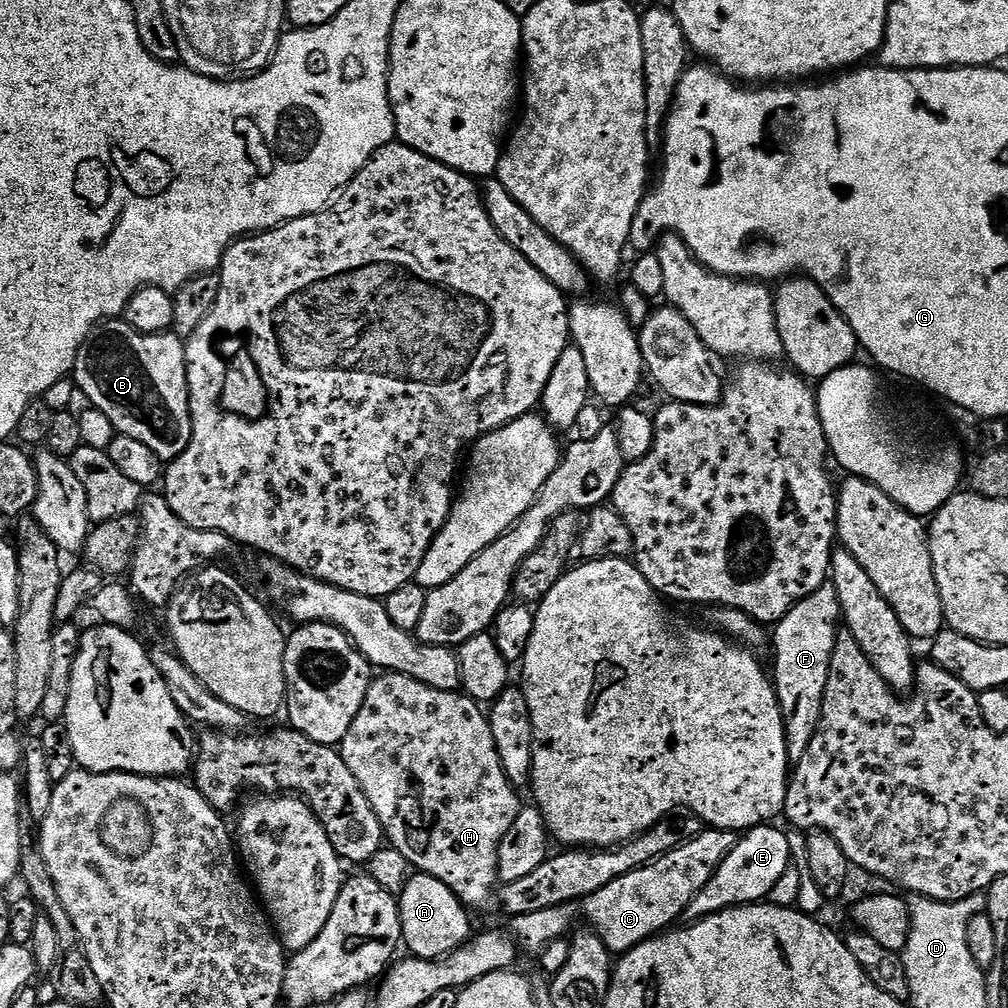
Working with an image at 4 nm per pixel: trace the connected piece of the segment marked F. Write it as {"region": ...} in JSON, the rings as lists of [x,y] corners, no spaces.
{"region":[[[832,587],[814,590],[798,602],[776,625],[770,644],[776,647],[774,683],[776,697],[782,710],[788,759],[795,762],[810,750],[810,742],[820,725],[822,702],[826,694],[826,678],[830,674],[830,658],[834,654],[836,636],[842,631],[838,594]]]}

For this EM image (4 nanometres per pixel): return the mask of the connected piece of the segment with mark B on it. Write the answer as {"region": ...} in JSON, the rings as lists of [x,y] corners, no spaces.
{"region":[[[117,318],[96,325],[76,352],[74,379],[87,403],[102,410],[119,435],[138,438],[165,462],[179,458],[192,441],[184,345],[171,330],[142,334]]]}

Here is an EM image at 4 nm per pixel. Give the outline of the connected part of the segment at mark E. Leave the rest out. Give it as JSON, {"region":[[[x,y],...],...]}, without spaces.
{"region":[[[771,823],[760,824],[757,828],[749,828],[737,839],[734,850],[726,856],[726,862],[718,866],[714,878],[702,886],[702,890],[690,902],[684,911],[683,919],[688,922],[704,920],[727,908],[741,908],[743,904],[759,904],[768,900],[770,890],[774,890],[778,878],[786,874],[793,863],[792,844],[788,836],[780,828],[772,828]]]}

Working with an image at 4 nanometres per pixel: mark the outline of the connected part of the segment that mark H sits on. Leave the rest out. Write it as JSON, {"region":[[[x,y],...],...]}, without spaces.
{"region":[[[397,672],[380,674],[373,679],[372,685],[366,690],[366,698],[362,702],[362,710],[358,710],[358,718],[350,722],[350,730],[346,730],[346,738],[338,746],[340,757],[346,762],[350,774],[358,778],[358,786],[362,786],[362,794],[370,802],[374,814],[378,814],[378,822],[384,828],[387,843],[396,848],[402,854],[402,858],[408,860],[409,865],[417,873],[438,878],[459,898],[461,904],[469,909],[484,908],[488,903],[493,903],[498,892],[500,880],[500,843],[506,838],[506,830],[514,826],[514,818],[518,818],[522,801],[521,793],[513,788],[512,783],[506,778],[506,770],[502,770],[502,758],[498,746],[495,745],[494,734],[491,732],[491,722],[485,709],[475,700],[464,695],[463,691],[447,692],[446,690],[434,690],[434,686],[426,686],[409,676],[403,676]]]}

